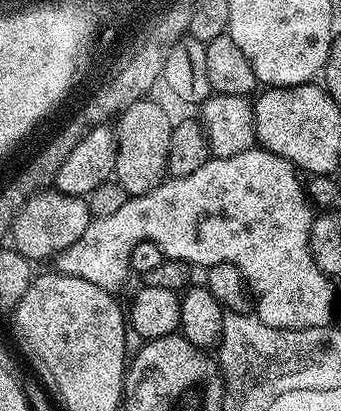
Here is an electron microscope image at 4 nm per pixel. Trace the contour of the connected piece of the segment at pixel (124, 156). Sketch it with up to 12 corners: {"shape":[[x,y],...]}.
{"shape":[[128,108],[115,131],[114,181],[129,196],[168,177],[173,118]]}

